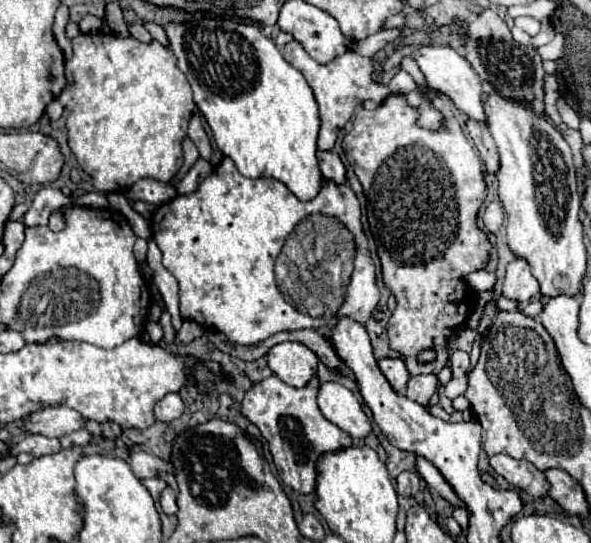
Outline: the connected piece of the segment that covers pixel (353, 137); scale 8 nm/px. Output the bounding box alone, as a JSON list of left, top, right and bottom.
[342,93,490,375]

